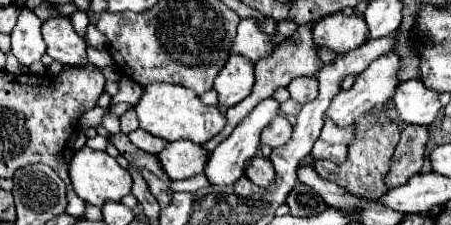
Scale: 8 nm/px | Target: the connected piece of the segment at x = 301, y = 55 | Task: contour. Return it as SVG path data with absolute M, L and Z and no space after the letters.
M309 22L309 24L299 26L291 38L279 42L279 44L275 46L275 50L273 50L269 56L261 58L261 60L255 64L255 78L257 78L257 80L255 80L255 86L253 86L253 94L249 94L241 104L235 104L235 106L231 106L231 108L227 110L225 116L227 116L229 122L227 122L225 130L223 130L219 136L215 136L213 140L209 140L209 142L205 144L205 150L213 152L213 148L215 148L221 140L225 140L225 138L231 134L231 130L233 130L261 100L273 96L275 88L279 88L279 86L289 86L289 82L291 82L293 78L299 78L299 76L317 76L317 72L321 70L321 58L319 58L319 46L313 42L313 24L315 24L315 22Z

